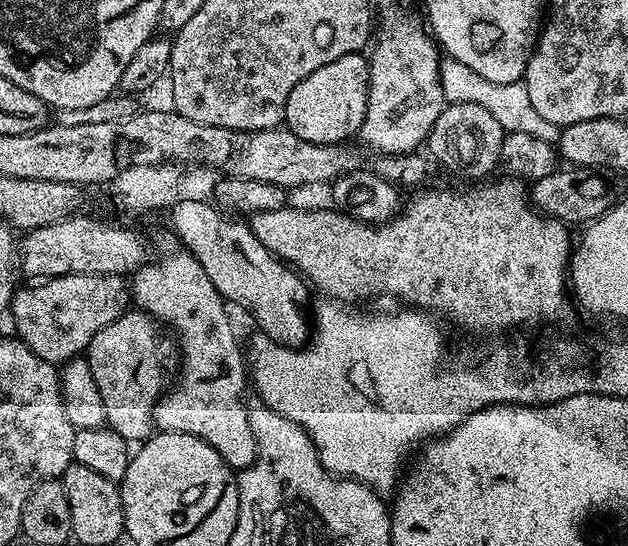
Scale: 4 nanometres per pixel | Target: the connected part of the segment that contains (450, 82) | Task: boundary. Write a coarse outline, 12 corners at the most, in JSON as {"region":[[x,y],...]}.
{"region":[[441,59],[447,103],[480,104],[507,134],[557,143],[559,126],[532,108],[525,81],[492,84]]}

